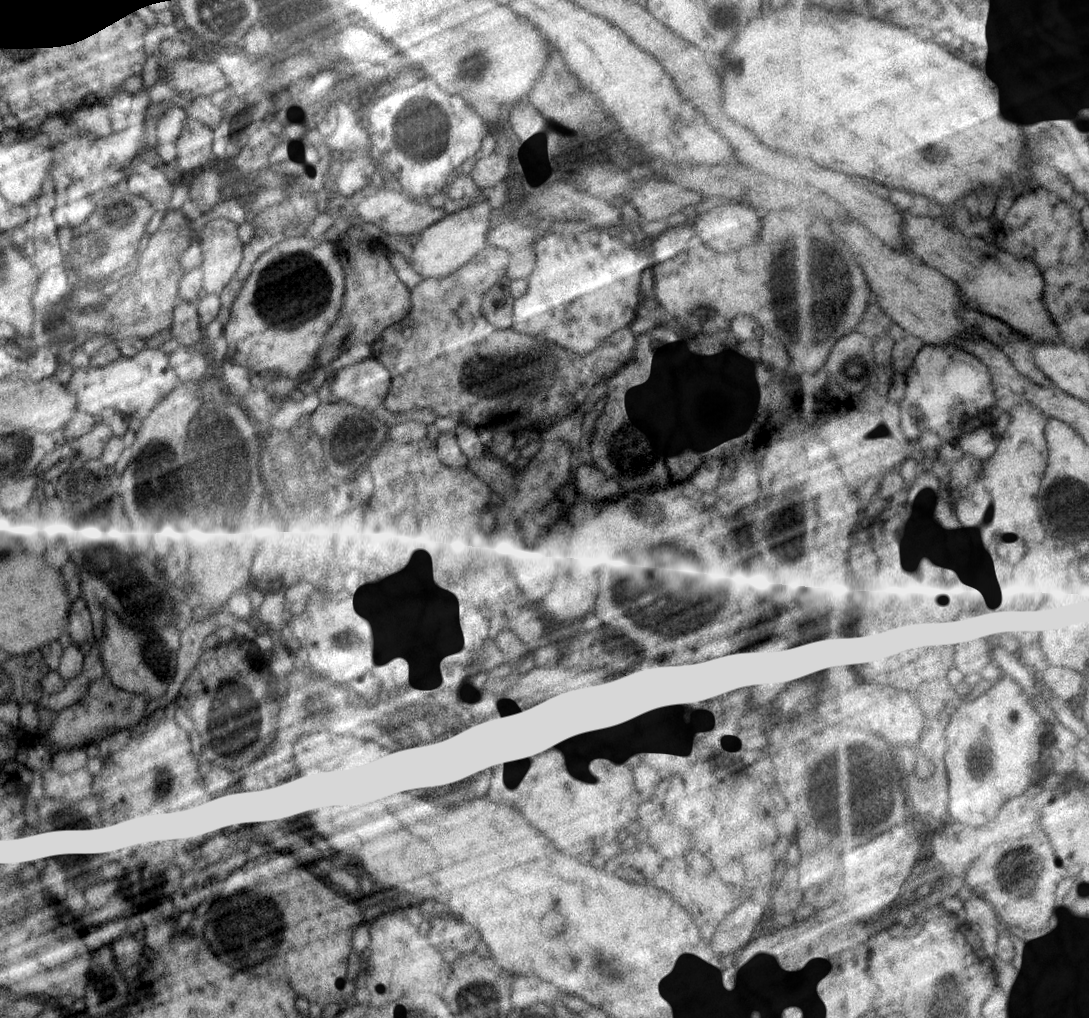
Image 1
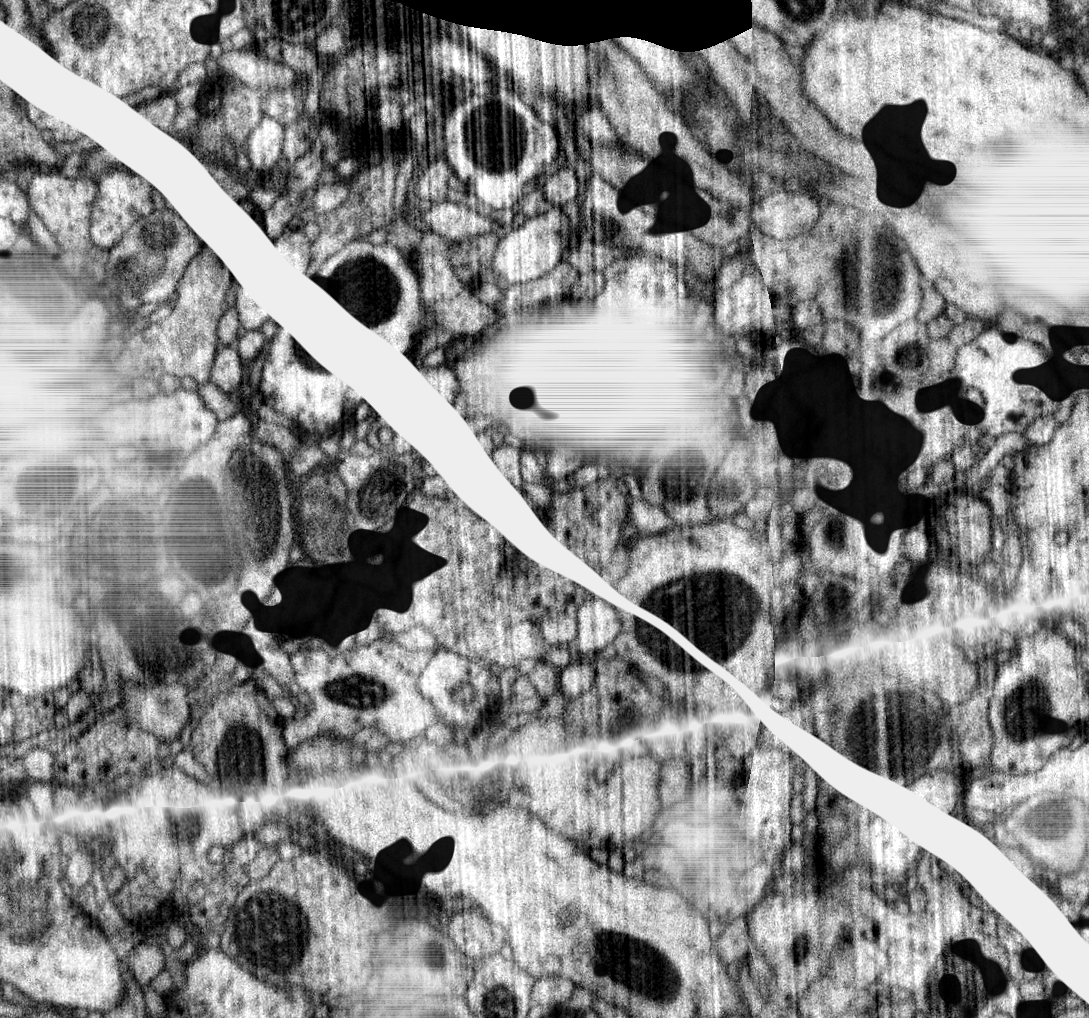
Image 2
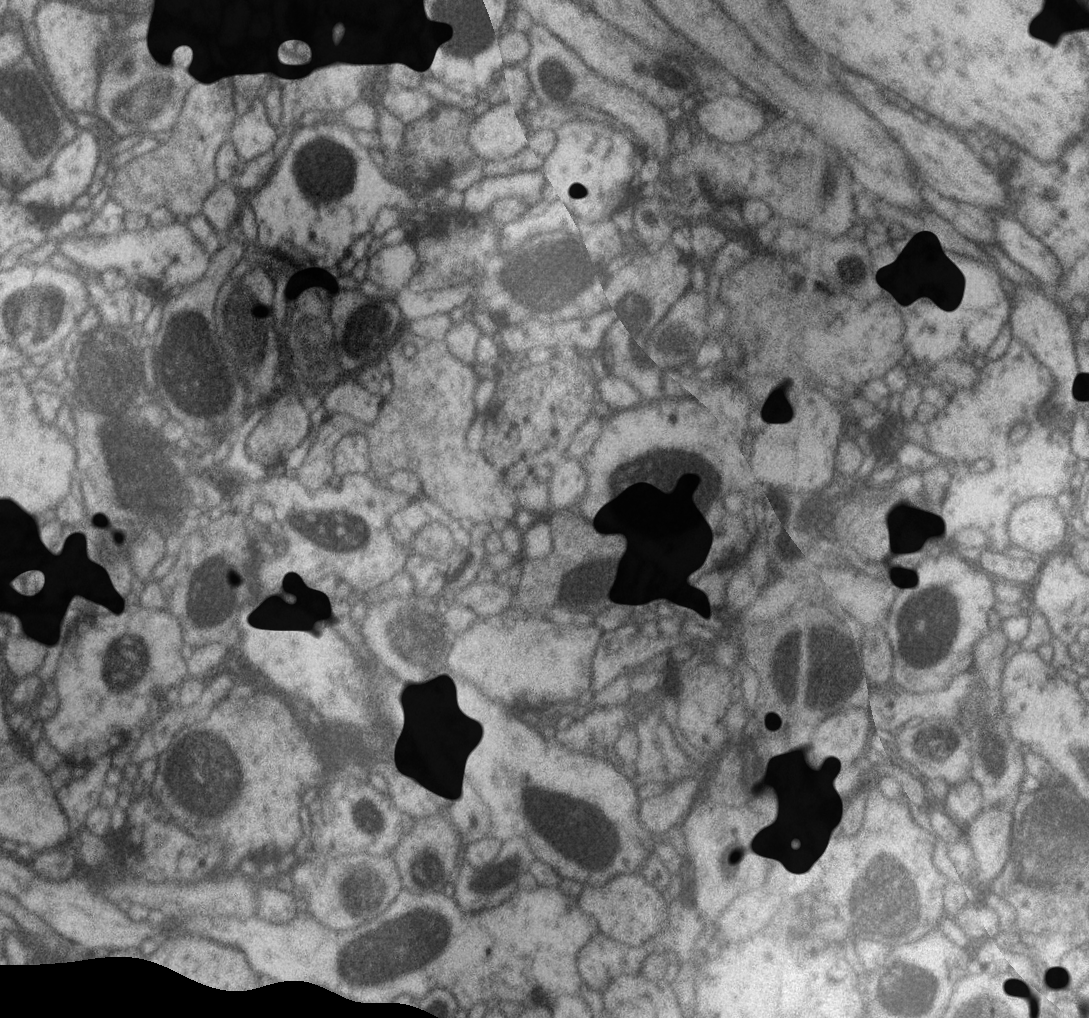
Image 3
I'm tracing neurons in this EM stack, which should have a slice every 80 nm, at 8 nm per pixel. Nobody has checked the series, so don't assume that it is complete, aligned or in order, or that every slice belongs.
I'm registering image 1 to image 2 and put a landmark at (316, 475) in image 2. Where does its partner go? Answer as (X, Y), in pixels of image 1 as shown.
(286, 424)

